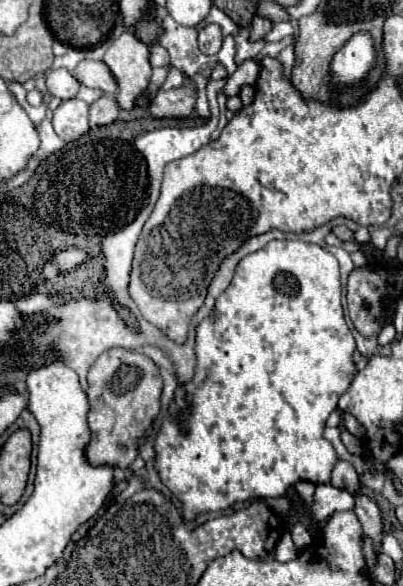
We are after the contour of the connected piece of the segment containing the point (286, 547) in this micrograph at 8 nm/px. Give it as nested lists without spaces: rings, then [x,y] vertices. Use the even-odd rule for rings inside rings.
[[[285,532],[283,538],[279,540],[275,554],[277,554],[277,560],[279,560],[279,562],[289,562],[289,560],[295,560],[295,558],[297,558],[299,552],[297,552],[297,548],[295,548],[289,532]]]

